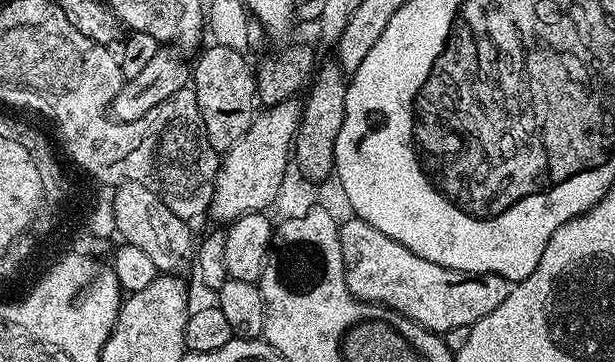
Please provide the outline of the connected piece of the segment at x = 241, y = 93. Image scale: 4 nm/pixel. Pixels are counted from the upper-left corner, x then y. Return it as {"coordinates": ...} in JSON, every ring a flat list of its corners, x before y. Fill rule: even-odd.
{"coordinates":[[216,43,209,45,195,63,193,61,193,88,209,143,217,151,226,151,237,143,237,139,241,139,241,135,245,135,245,131,249,131,255,118,256,70,247,62,246,52]]}

